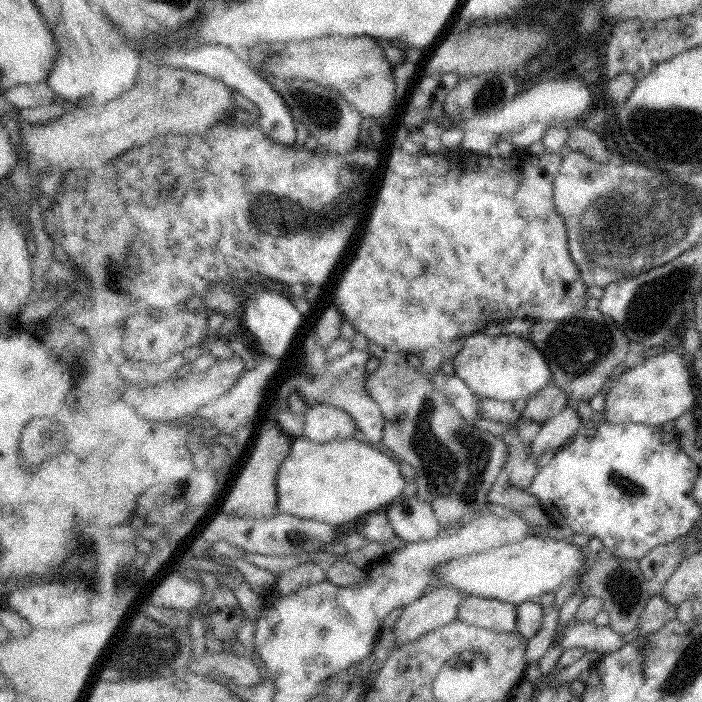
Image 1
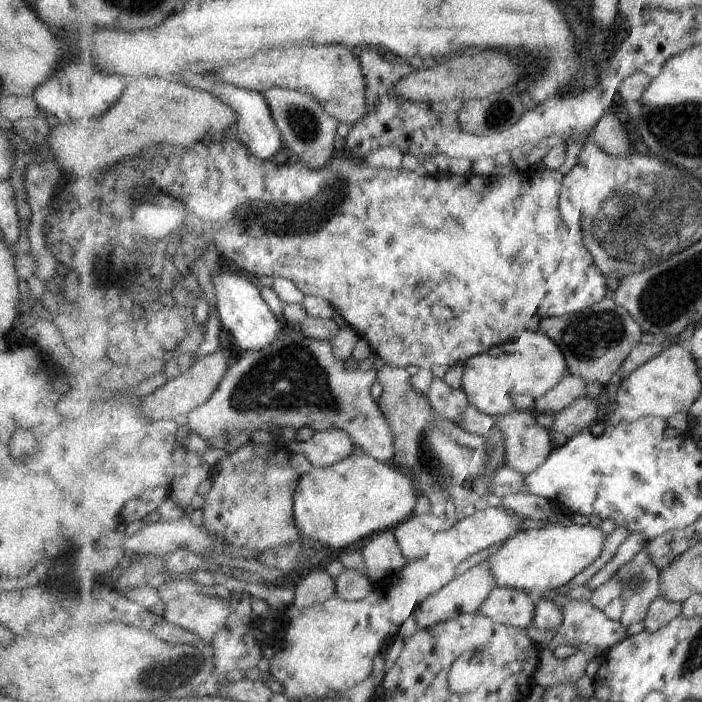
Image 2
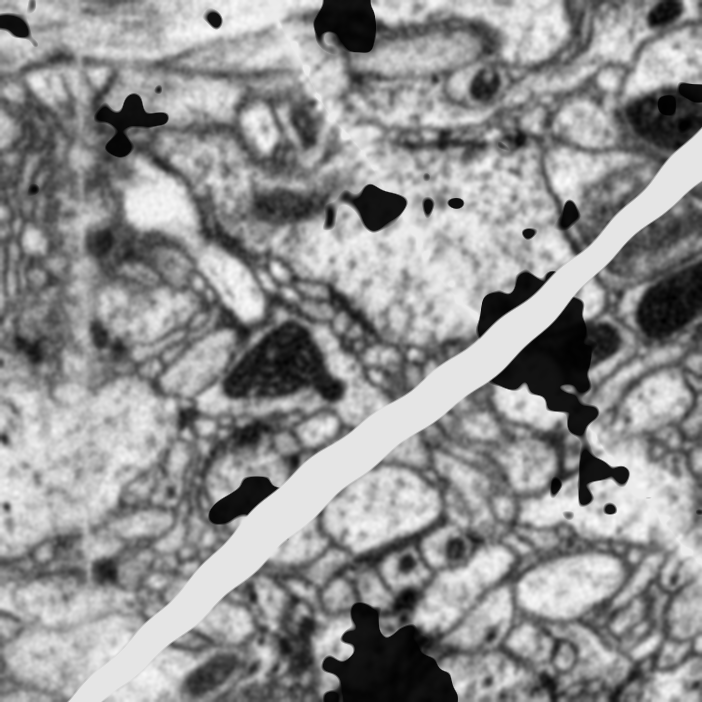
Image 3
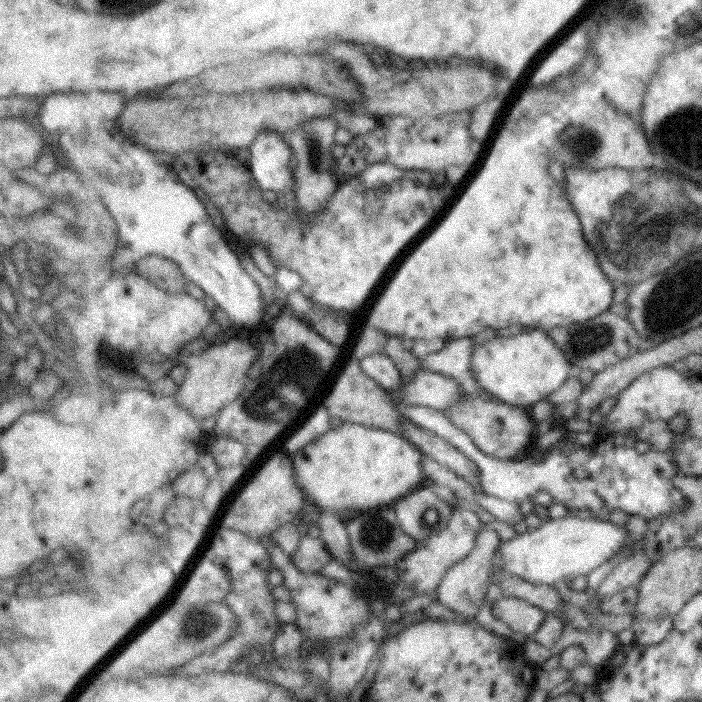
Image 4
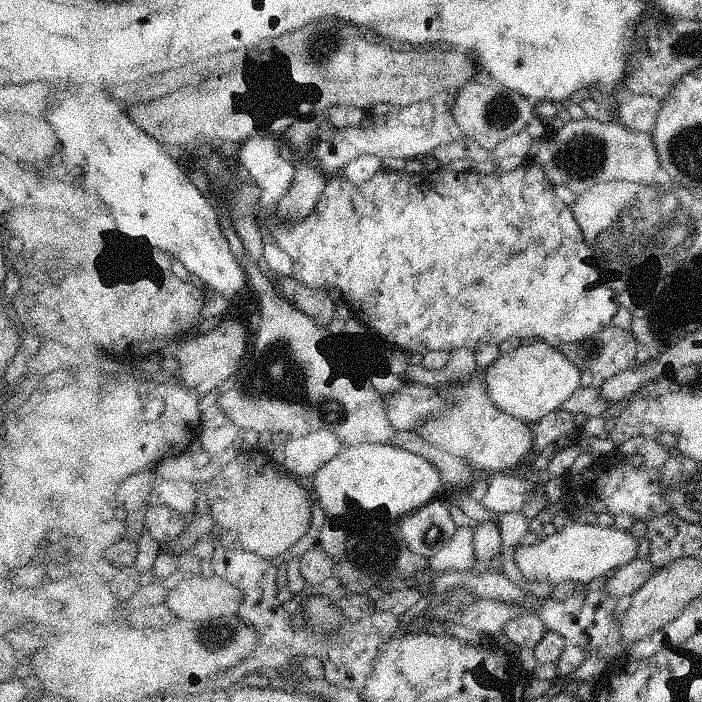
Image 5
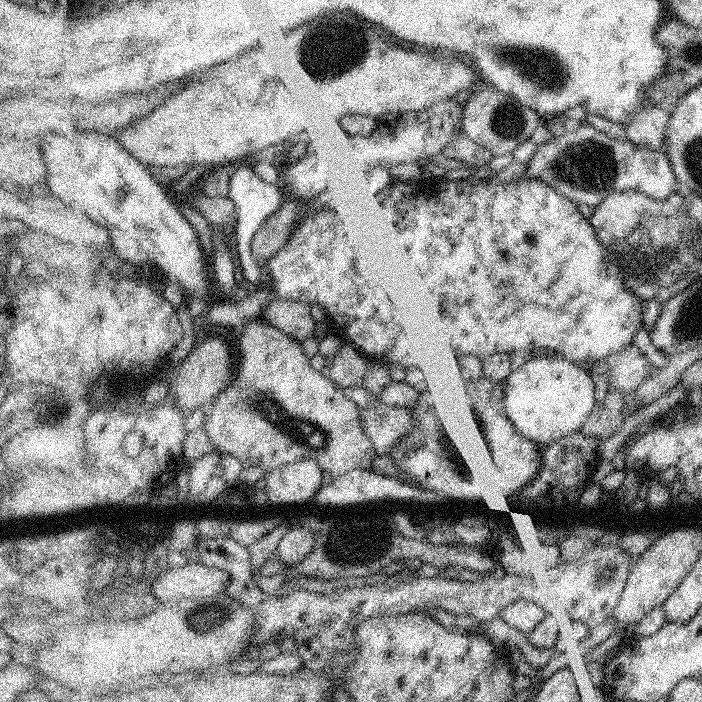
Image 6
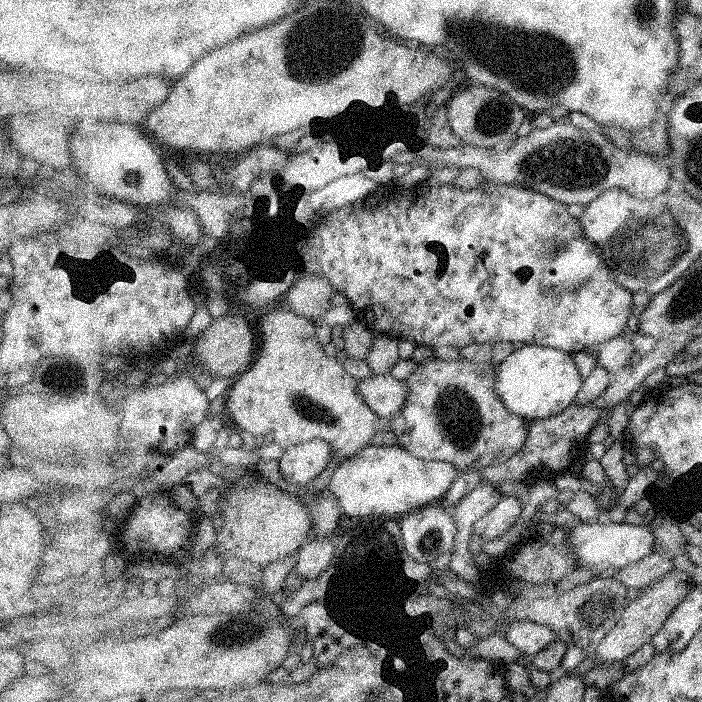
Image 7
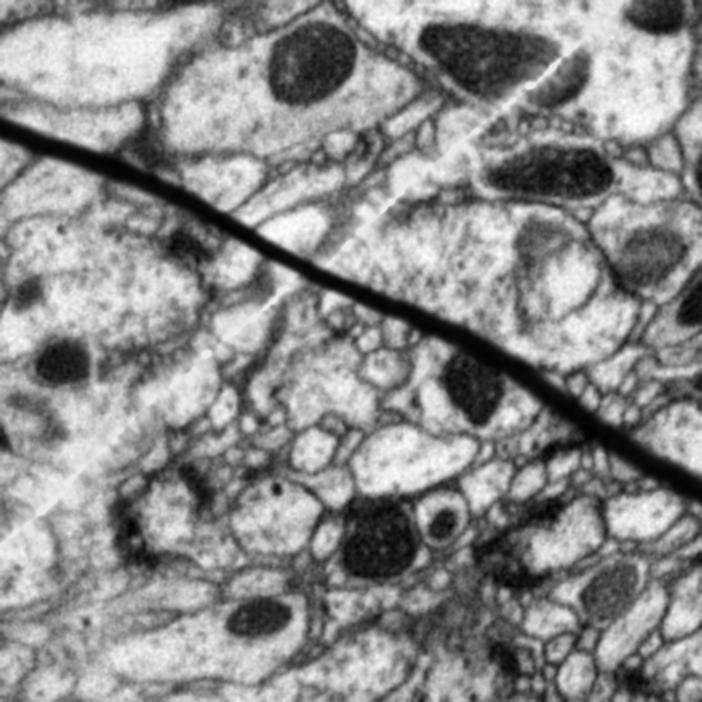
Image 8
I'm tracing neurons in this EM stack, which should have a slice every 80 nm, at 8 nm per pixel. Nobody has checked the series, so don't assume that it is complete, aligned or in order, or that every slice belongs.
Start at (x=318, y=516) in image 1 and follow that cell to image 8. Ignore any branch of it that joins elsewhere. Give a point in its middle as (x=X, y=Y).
(x=397, y=461)

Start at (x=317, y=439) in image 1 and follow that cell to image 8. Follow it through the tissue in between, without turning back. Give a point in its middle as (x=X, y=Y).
(x=316, y=449)

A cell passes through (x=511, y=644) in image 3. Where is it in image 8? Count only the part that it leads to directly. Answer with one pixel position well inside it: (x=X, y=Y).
(x=544, y=619)

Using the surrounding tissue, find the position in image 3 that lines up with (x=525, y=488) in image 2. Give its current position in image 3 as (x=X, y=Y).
(x=537, y=520)

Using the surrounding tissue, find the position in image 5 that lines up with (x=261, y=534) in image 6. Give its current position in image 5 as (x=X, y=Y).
(x=281, y=552)

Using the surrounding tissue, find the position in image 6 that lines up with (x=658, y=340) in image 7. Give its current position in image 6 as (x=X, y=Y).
(x=675, y=354)

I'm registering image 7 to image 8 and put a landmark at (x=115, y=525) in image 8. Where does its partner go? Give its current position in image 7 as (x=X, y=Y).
(x=103, y=541)

